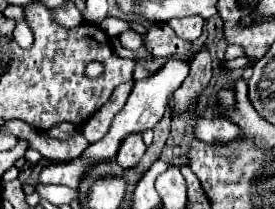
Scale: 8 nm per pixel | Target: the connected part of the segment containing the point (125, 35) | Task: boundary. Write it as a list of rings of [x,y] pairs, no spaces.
[[[128,30],[128,32],[122,32],[120,34],[120,44],[128,50],[140,50],[142,44],[144,44],[144,38],[140,32],[134,32],[134,30]]]

